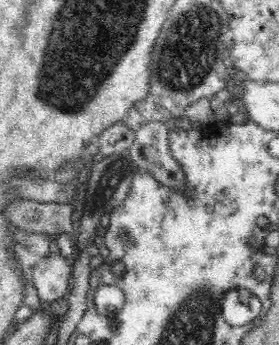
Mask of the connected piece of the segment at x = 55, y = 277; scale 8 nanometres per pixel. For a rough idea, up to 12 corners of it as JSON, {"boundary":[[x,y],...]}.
{"boundary":[[61,252],[35,264],[39,300],[53,308],[68,292],[72,265]]}

